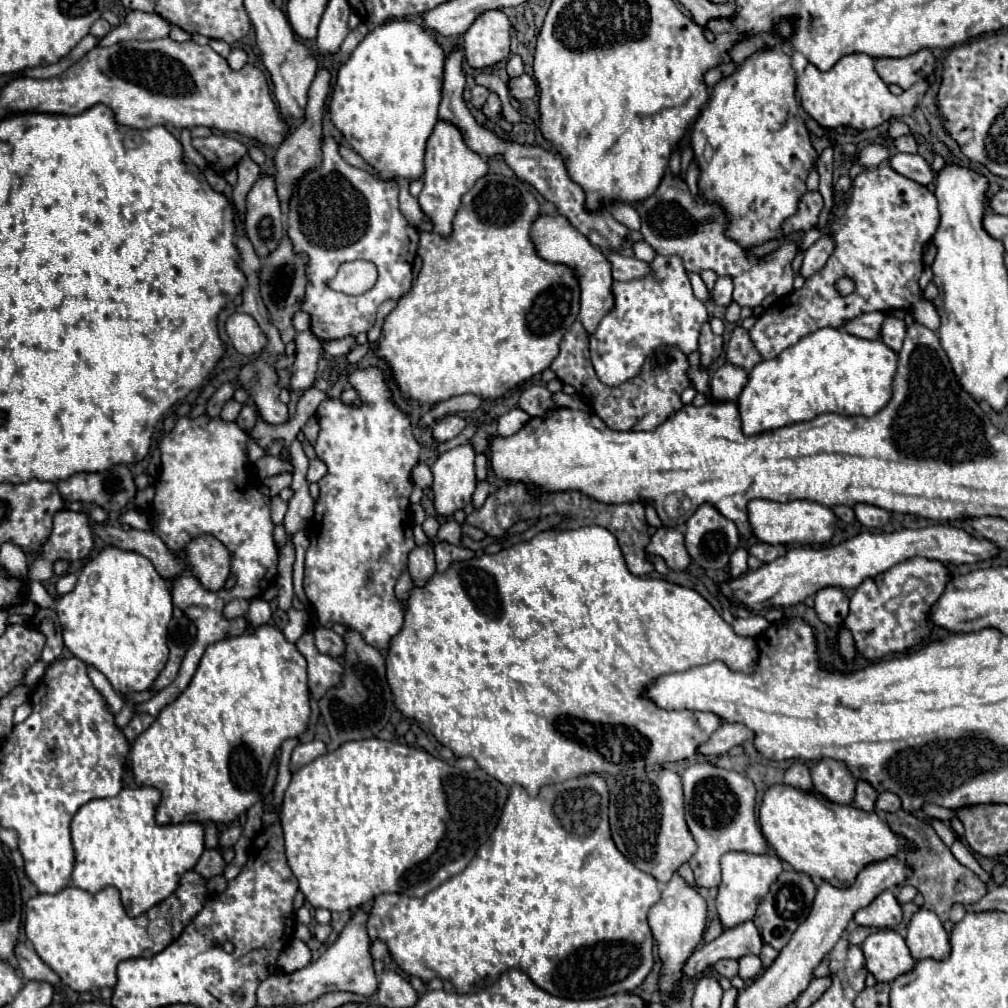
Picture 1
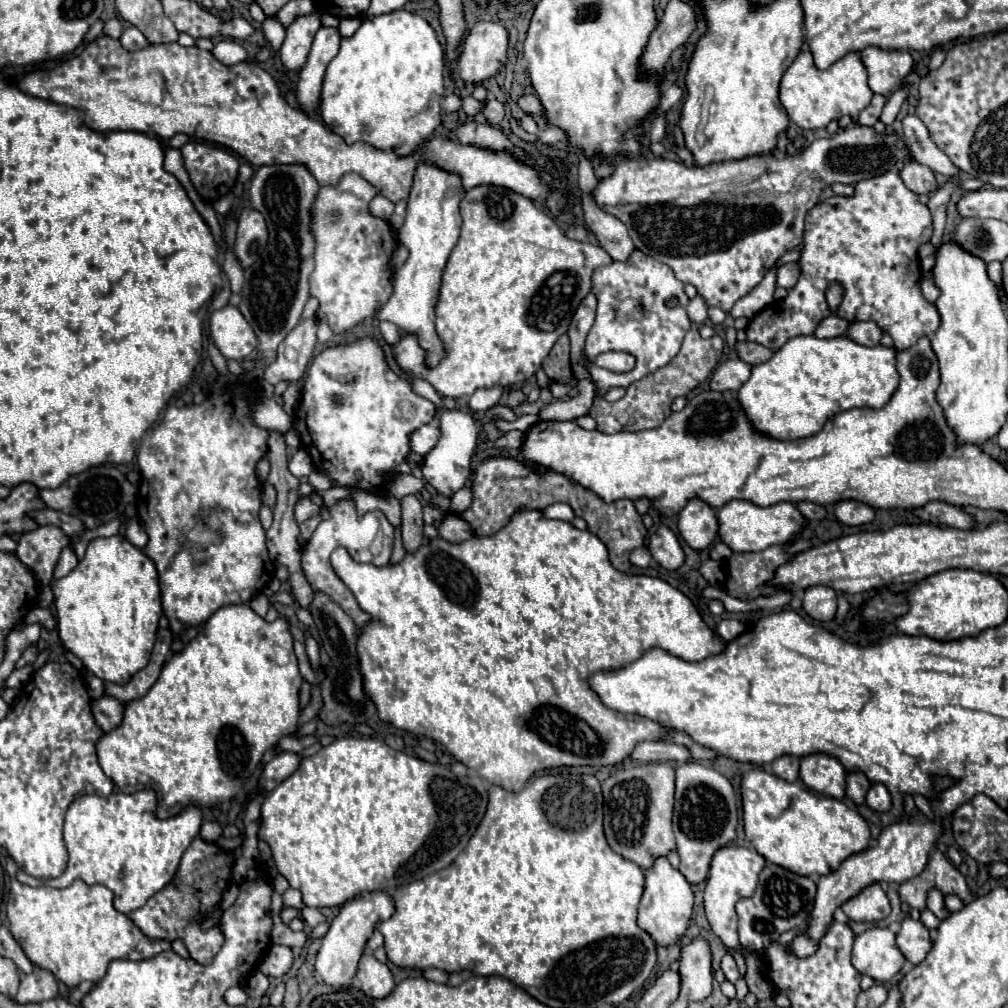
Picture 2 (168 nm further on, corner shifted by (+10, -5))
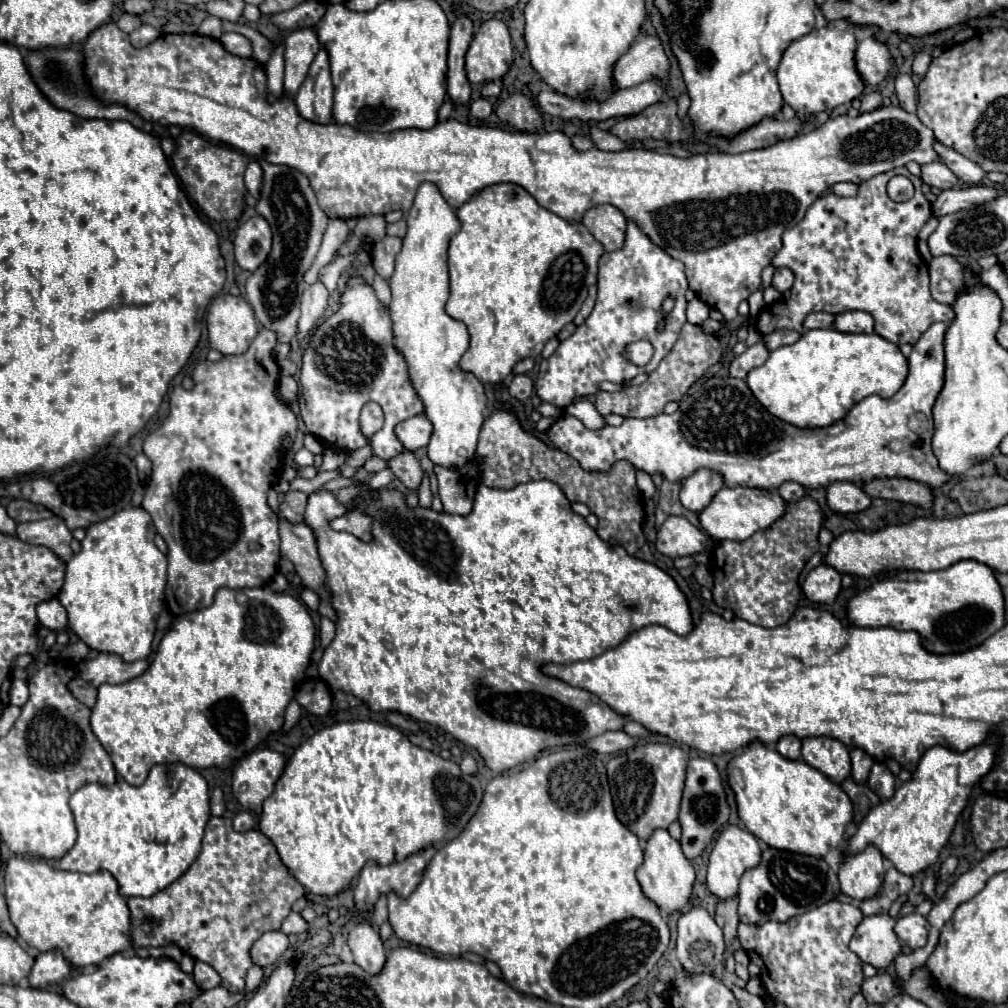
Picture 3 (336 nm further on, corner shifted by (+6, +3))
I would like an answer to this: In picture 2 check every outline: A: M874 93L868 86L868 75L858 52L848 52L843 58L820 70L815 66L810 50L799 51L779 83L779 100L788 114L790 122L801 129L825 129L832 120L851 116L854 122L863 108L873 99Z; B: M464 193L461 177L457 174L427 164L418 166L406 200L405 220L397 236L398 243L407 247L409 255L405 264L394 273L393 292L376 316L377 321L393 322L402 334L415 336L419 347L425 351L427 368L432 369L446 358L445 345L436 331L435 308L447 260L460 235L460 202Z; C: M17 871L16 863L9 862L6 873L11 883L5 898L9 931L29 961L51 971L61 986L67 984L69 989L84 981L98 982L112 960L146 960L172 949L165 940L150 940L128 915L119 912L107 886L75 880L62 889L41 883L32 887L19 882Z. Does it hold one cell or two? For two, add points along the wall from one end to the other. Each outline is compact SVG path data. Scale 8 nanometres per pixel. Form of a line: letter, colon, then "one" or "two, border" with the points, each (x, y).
A: one
B: one
C: one

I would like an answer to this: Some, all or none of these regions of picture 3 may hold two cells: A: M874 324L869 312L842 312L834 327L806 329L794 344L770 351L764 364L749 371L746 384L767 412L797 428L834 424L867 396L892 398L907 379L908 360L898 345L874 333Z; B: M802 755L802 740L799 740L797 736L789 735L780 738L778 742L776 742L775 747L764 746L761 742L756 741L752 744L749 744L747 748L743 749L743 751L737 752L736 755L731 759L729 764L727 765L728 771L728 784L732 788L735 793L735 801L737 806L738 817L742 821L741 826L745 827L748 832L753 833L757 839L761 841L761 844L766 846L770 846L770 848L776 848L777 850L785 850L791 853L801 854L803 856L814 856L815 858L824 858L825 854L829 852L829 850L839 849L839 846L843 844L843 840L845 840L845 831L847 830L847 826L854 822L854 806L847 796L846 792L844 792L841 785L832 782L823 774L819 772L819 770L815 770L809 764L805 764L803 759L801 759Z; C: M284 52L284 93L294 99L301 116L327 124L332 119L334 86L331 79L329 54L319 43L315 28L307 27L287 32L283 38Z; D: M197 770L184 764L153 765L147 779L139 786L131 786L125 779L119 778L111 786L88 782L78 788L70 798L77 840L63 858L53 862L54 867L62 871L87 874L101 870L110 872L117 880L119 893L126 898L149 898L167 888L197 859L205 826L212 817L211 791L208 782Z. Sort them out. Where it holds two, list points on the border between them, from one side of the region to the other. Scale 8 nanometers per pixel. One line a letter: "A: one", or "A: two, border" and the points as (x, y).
A: two, border (833, 328), (845, 332), (873, 333)
B: two, border (774, 748), (788, 759), (800, 759)
C: two, border (321, 46), (310, 62), (306, 76), (292, 97)
D: one

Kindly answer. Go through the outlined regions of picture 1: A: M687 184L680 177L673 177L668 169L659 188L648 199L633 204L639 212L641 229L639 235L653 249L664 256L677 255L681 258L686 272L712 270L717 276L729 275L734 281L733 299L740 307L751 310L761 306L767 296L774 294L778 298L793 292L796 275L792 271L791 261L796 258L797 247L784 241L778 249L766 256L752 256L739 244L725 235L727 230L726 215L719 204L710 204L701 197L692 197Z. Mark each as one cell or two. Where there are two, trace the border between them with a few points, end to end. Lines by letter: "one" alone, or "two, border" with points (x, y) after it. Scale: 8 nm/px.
A: one

